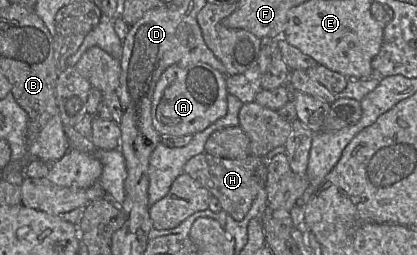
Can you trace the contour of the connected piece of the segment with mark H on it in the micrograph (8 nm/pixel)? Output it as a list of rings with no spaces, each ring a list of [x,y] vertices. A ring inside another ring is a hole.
[[[202,153],[192,157],[183,172],[207,189],[220,202],[222,210],[236,221],[245,218],[260,190],[265,188],[267,178],[266,158],[252,155],[231,160]]]

